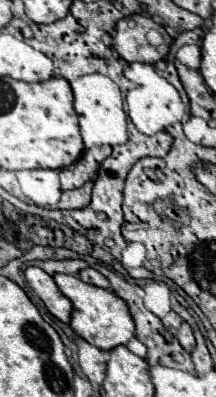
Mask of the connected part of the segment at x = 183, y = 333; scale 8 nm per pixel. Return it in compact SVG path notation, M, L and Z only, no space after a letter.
M182 322L182 326L180 326L178 332L176 332L176 338L178 338L178 342L182 344L184 350L188 350L188 352L194 350L196 342L194 342L194 334L192 334L192 328L190 328L188 322Z

